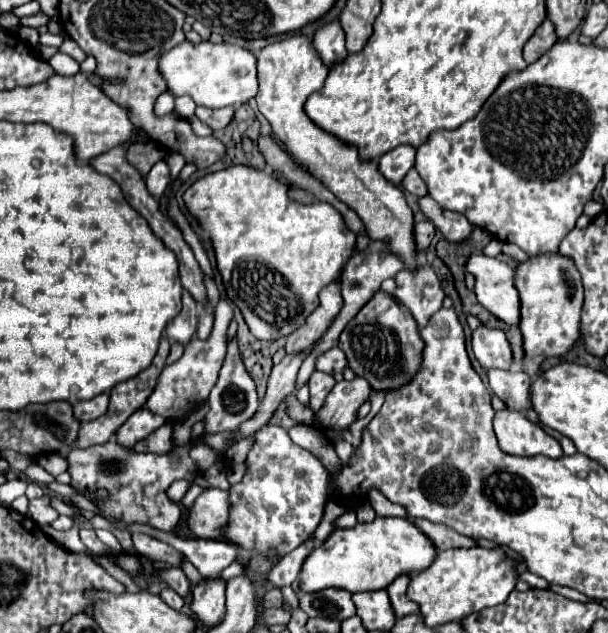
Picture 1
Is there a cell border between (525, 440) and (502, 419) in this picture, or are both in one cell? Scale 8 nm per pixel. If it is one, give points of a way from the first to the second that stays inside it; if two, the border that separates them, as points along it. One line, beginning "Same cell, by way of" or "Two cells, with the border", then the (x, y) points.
Same cell, by way of (503, 432)

